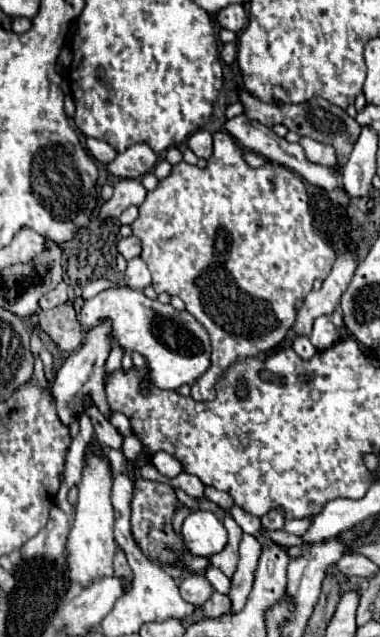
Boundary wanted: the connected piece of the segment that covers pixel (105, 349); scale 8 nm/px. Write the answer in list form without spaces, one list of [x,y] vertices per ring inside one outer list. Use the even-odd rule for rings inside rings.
[[[109,322],[99,324],[97,328],[89,330],[85,336],[85,342],[79,350],[71,352],[69,358],[63,362],[63,366],[57,370],[55,380],[53,380],[53,400],[55,400],[55,408],[57,408],[57,416],[59,420],[63,420],[63,424],[71,424],[73,420],[77,420],[77,416],[81,414],[81,402],[85,394],[93,394],[93,402],[95,406],[105,414],[105,418],[109,418],[109,404],[105,398],[105,372],[103,372],[103,364],[107,360],[107,354],[111,350],[111,338],[109,338]]]

